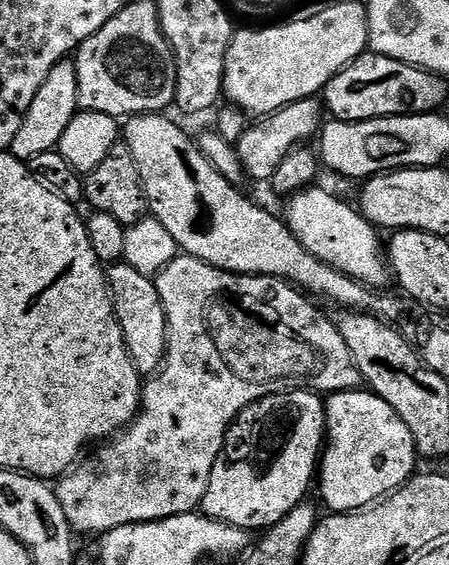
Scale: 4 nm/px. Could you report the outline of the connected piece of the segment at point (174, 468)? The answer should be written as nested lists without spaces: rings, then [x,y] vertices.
[[[184,253],[178,254],[177,258],[158,271],[155,282],[163,303],[163,313],[167,315],[167,349],[161,369],[144,384],[140,410],[134,416],[132,423],[124,431],[104,440],[94,450],[98,451],[90,459],[82,458],[55,483],[59,505],[63,507],[63,513],[67,515],[67,521],[74,532],[80,534],[82,531],[85,535],[100,537],[111,529],[119,529],[119,525],[159,521],[163,517],[179,517],[183,513],[197,511],[207,493],[207,485],[211,481],[211,469],[215,469],[215,461],[225,448],[225,434],[229,432],[229,426],[237,419],[240,411],[247,409],[252,403],[258,403],[263,397],[278,395],[284,391],[316,391],[318,393],[355,391],[363,383],[359,369],[347,349],[347,341],[343,341],[336,322],[332,318],[328,319],[323,312],[316,311],[308,303],[310,300],[292,283],[287,283],[283,279],[272,279],[270,275],[236,275],[207,265]]]

